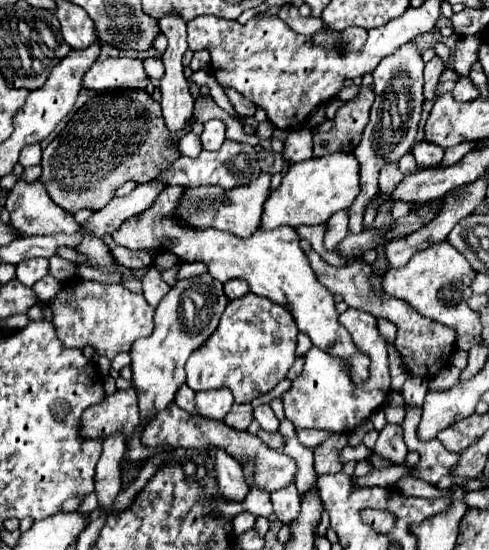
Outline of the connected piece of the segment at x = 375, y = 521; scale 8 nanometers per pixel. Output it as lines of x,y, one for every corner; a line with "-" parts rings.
364,509
361,511
361,518
363,522
377,531
377,533
389,533
395,517
387,511

